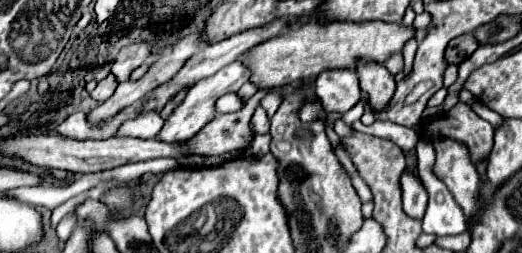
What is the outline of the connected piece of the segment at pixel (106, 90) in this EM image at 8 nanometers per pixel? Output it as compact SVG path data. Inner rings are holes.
M110 73L108 77L104 77L102 81L98 81L98 85L96 85L96 89L90 93L92 95L92 99L96 99L98 103L102 103L102 101L106 101L112 93L114 93L114 89L116 89L116 79L114 79L114 75Z

